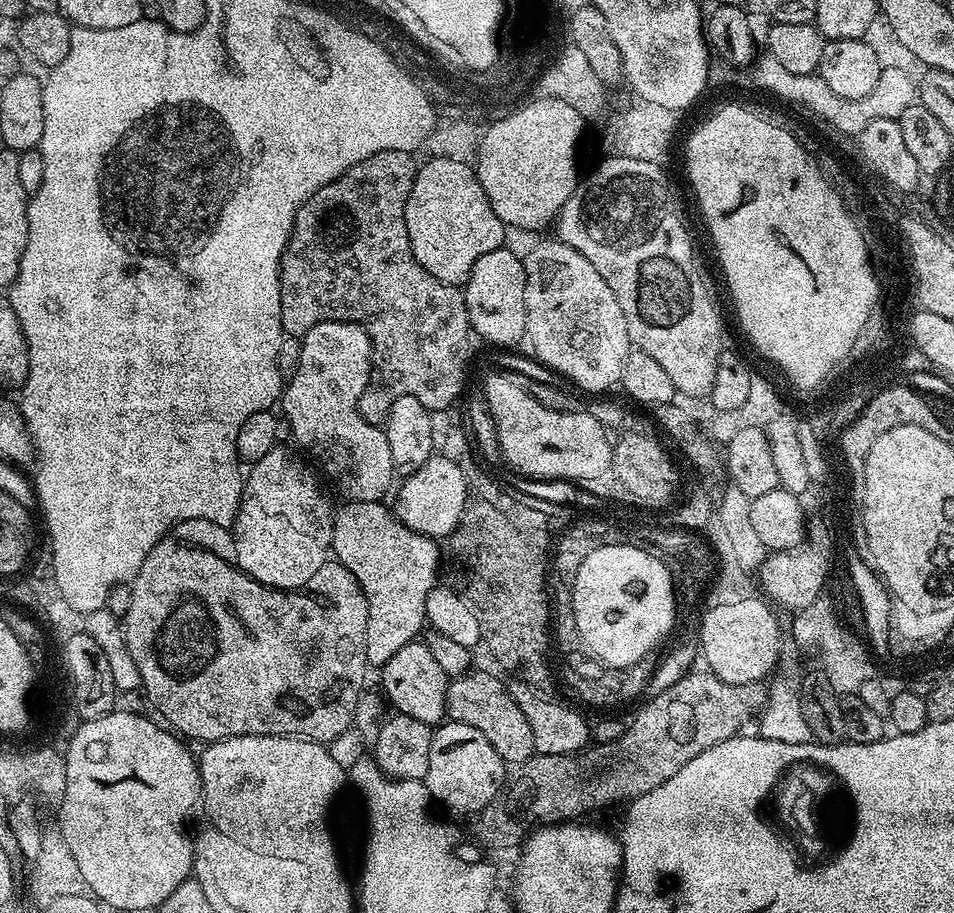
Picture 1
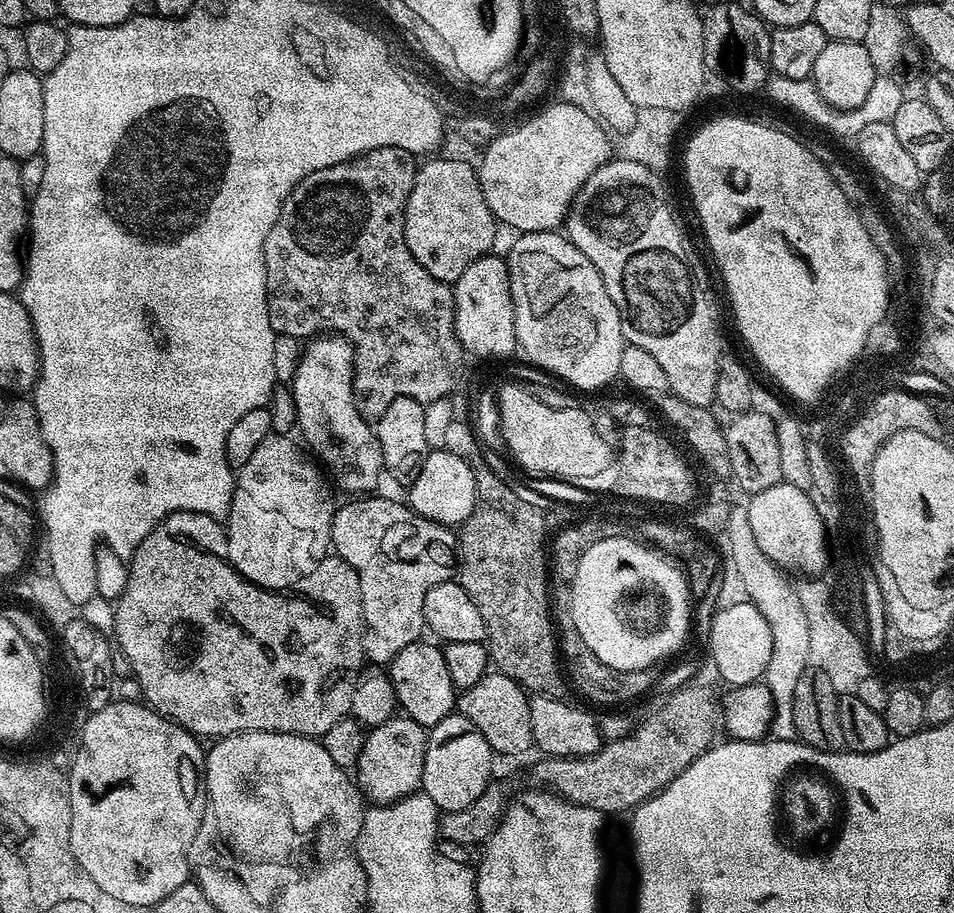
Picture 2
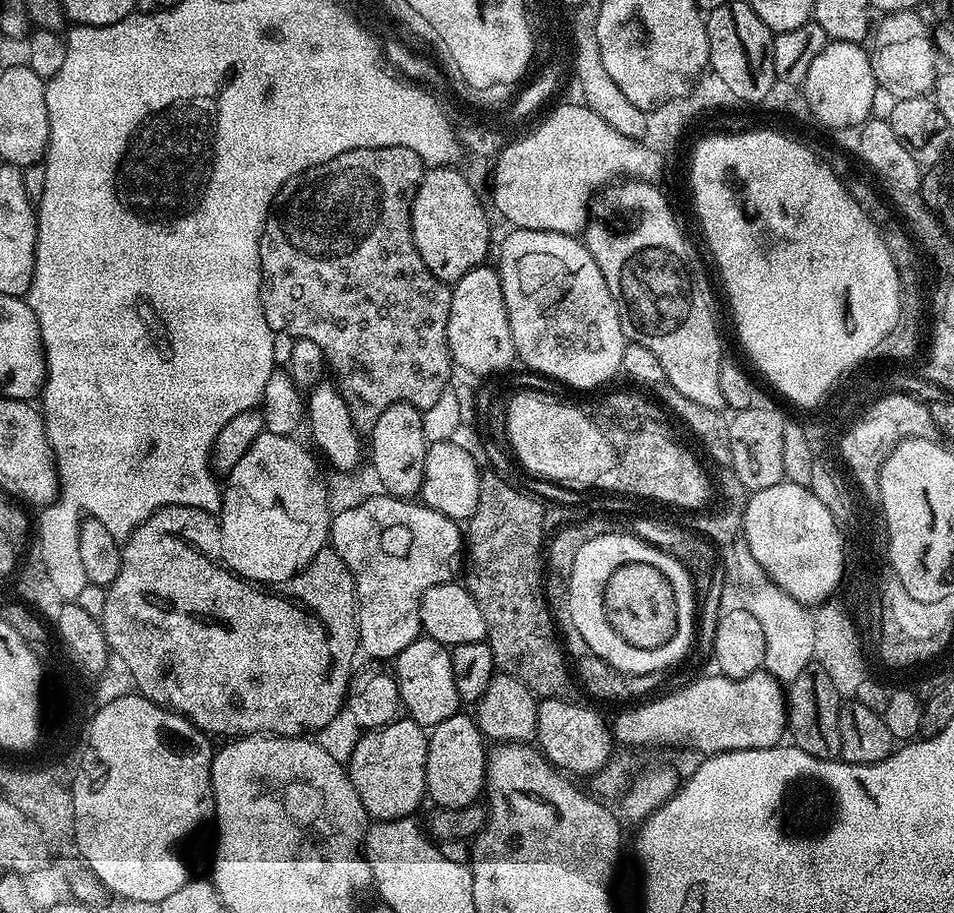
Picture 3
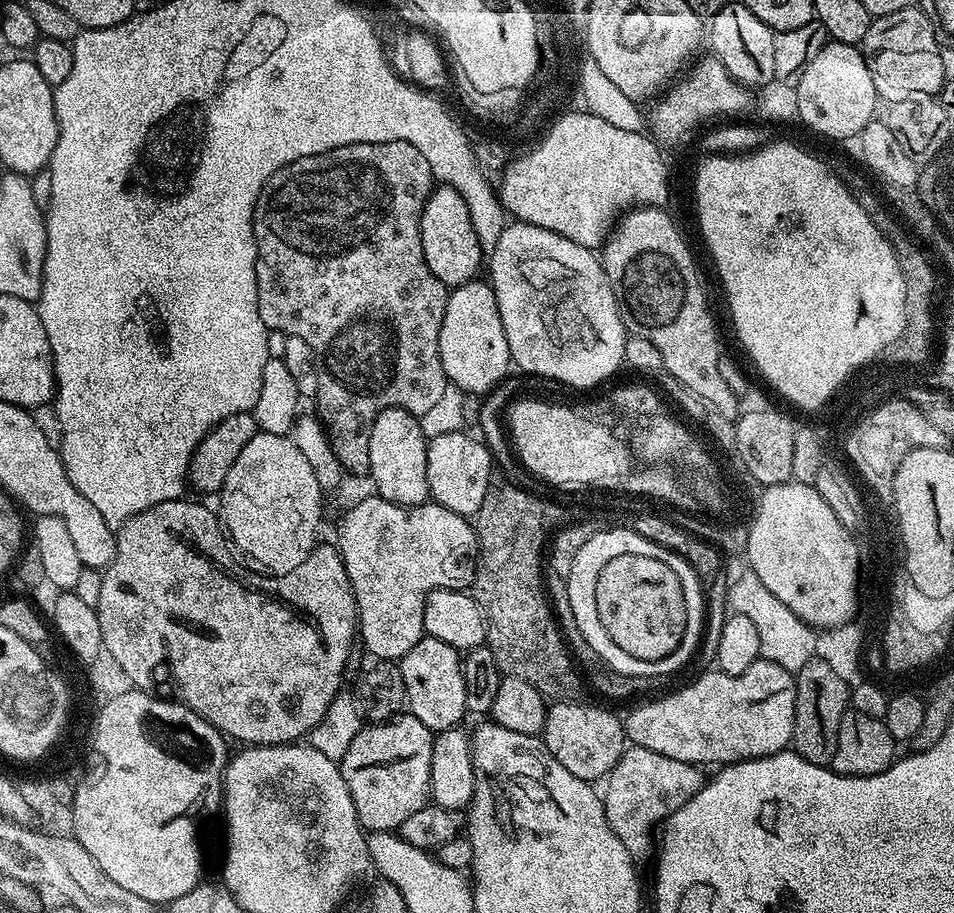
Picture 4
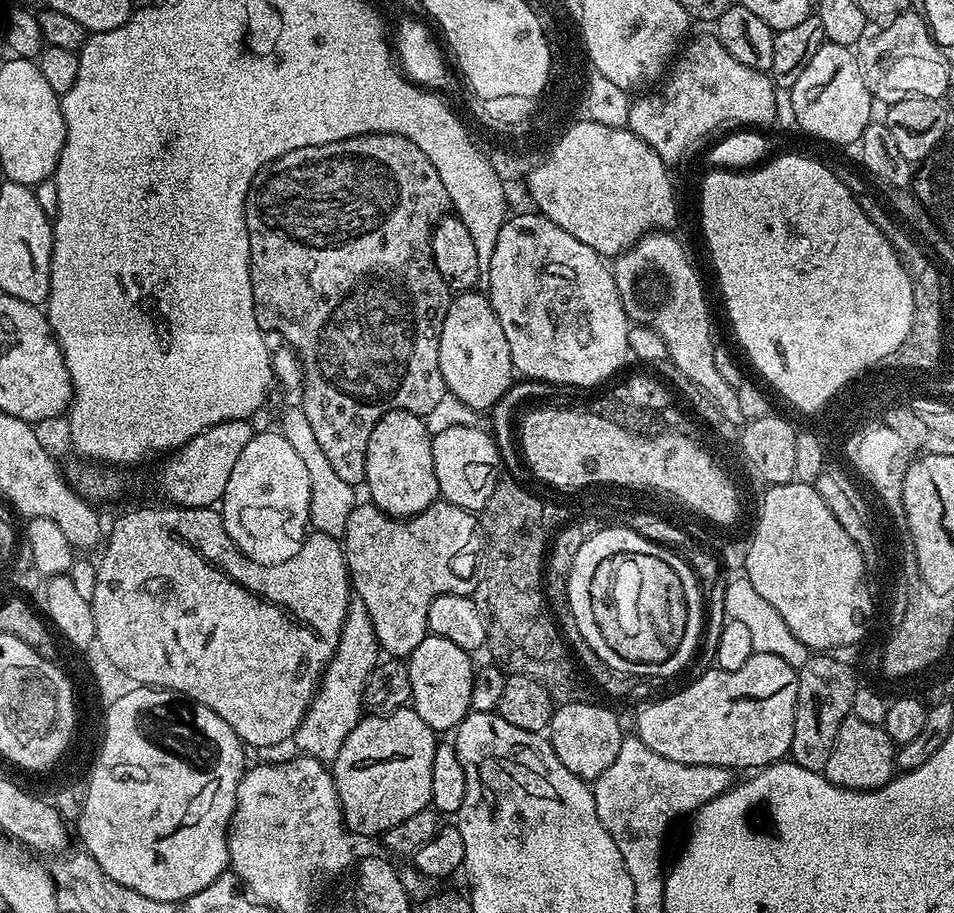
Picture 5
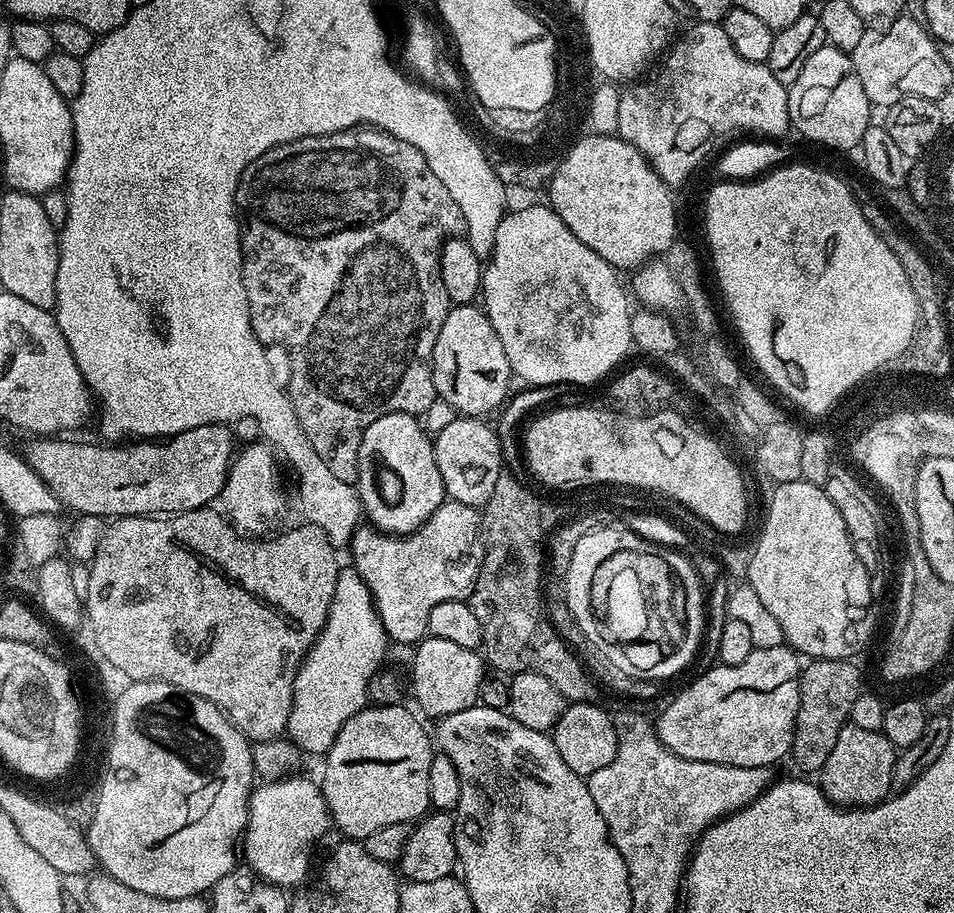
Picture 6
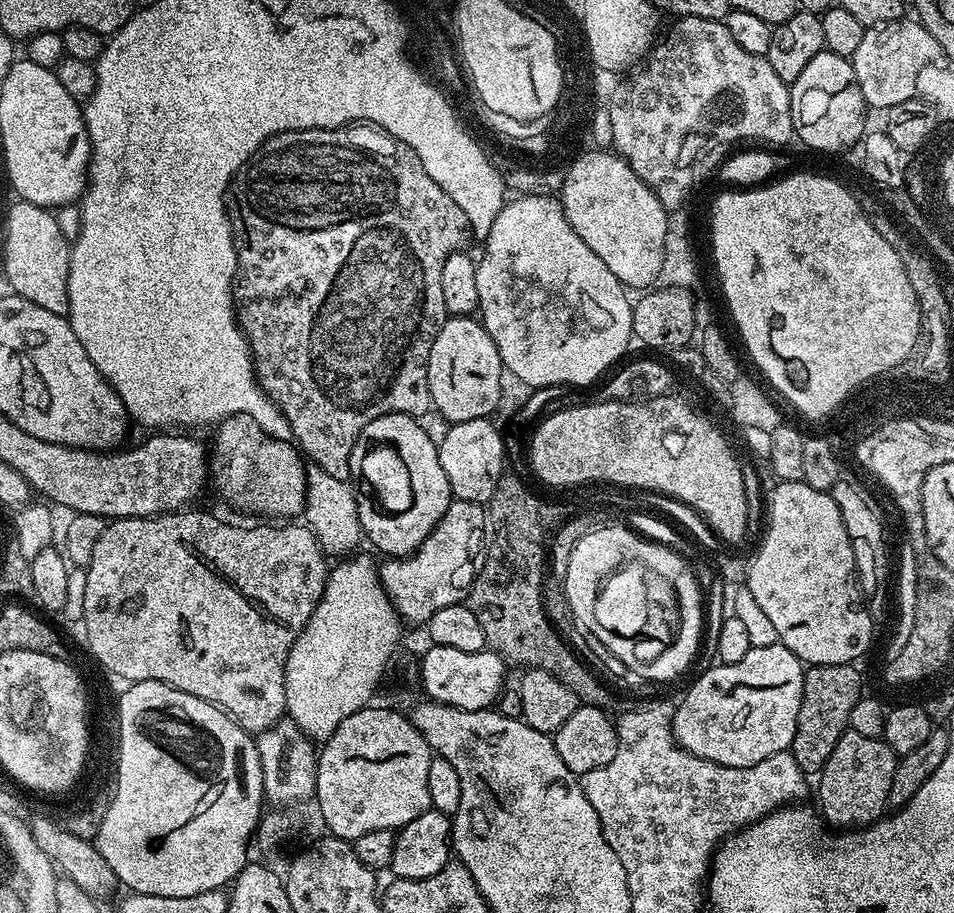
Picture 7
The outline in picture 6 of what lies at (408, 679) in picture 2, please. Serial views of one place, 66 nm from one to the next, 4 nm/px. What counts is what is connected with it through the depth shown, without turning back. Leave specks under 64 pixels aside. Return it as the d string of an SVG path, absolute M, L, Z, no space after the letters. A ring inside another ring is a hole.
M428 636L415 645L414 652L416 657L412 660L412 680L410 676L410 692L416 695L416 700L420 703L419 711L425 717L439 718L449 716L450 714L458 714L458 710L466 710L472 708L480 700L480 688L484 685L486 679L485 661L482 659L479 651L463 648L455 642L446 642L446 638L434 638Z

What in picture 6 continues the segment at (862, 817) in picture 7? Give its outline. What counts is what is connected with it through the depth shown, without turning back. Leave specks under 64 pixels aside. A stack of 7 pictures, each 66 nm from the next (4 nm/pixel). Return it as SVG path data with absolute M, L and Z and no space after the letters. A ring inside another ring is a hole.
M850 722L845 724L838 734L838 742L834 742L834 750L830 750L830 758L826 758L826 766L822 766L818 773L824 797L841 808L870 808L889 799L893 791L896 753L897 749L893 748L883 732L865 730Z

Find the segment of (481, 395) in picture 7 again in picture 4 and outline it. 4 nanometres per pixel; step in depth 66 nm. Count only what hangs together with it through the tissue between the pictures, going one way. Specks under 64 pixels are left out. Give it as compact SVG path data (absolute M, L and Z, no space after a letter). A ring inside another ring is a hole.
M477 278L459 284L451 289L446 302L446 314L442 318L440 331L440 357L444 374L453 385L456 384L464 392L480 392L487 394L509 375L512 355L506 342L506 330L502 330L502 318L498 314L498 298L494 298L494 290L487 279Z

